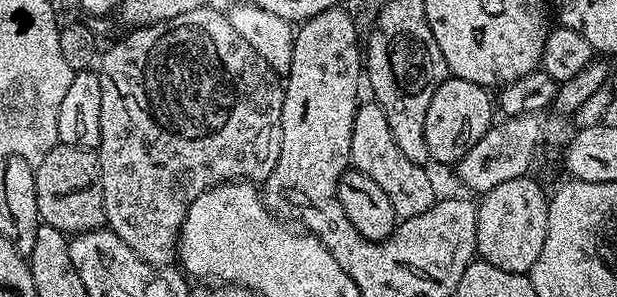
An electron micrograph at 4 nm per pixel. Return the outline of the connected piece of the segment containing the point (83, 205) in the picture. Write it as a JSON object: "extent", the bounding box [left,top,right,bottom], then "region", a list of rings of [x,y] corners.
{"extent":[35,143,104,237],"region":[[[60,143],[35,167],[35,192],[39,218],[53,229],[74,237],[81,231],[97,231],[104,226],[99,156],[95,151]]]}

